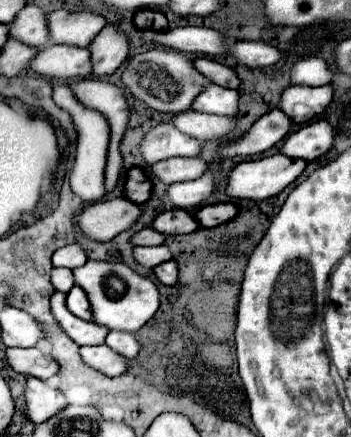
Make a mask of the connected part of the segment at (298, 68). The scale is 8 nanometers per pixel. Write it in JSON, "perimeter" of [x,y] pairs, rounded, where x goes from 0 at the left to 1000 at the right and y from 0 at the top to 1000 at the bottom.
{"perimeter":[[[872,130],[838,144],[826,158],[826,185],[832,195],[877,195],[877,199],[912,199],[934,195],[946,185],[946,162],[912,130]]]}

